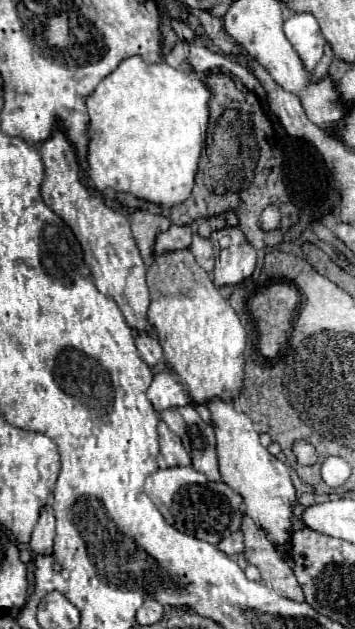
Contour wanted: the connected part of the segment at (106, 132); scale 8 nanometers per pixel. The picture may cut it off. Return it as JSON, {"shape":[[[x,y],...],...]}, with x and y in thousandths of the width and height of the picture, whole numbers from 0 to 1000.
{"shape":[[[400,91],[349,94],[242,154],[242,173],[254,183],[248,281],[259,285],[270,300],[355,304],[456,329],[485,329],[524,320],[546,294],[558,250],[569,243],[569,224],[580,221],[586,154],[586,138],[552,122],[546,113],[485,110],[473,100],[423,103],[406,100]]]}

